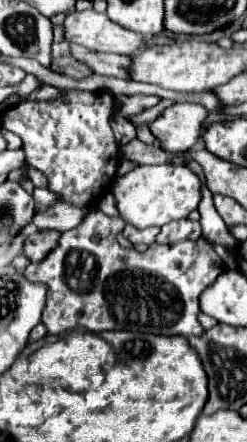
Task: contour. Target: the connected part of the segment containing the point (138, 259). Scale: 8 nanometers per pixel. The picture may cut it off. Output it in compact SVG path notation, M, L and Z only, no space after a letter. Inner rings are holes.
M91 210L83 222L67 232L61 234L57 246L37 264L29 264L23 272L23 276L27 276L27 280L35 282L35 284L43 284L47 286L47 298L45 298L45 310L43 310L43 324L47 326L47 332L49 334L63 334L67 330L75 330L75 328L87 328L91 332L103 332L103 330L131 330L131 332L147 332L147 334L161 334L161 336L199 336L203 332L203 326L199 324L197 320L197 314L199 314L199 294L223 272L223 260L217 256L217 252L213 250L211 242L205 240L203 236L199 240L187 240L187 242L179 242L179 244L151 244L145 252L137 252L135 248L123 248L119 242L117 242L117 234L121 232L123 228L123 220L119 218L111 218L111 216L105 216L103 212L99 210Z

